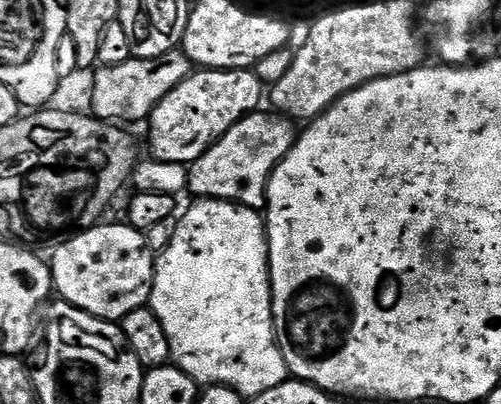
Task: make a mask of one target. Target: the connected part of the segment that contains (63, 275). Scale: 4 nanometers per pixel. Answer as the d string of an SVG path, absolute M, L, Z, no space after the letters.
M102 223L97 227L89 227L87 231L77 232L62 243L54 251L54 256L49 256L48 262L50 264L50 275L54 279L54 291L59 295L61 302L70 303L76 309L80 309L84 313L88 313L97 319L106 319L109 323L118 323L124 317L128 317L128 313L132 313L136 309L147 306L150 301L150 294L152 293L152 285L154 284L154 264L156 262L155 252L150 250L150 245L146 241L145 234L136 228L130 227L126 223Z

